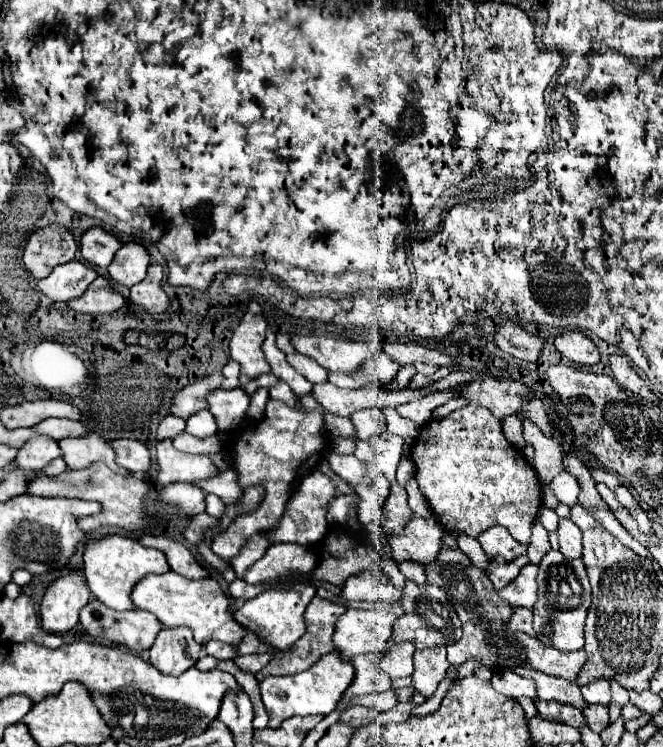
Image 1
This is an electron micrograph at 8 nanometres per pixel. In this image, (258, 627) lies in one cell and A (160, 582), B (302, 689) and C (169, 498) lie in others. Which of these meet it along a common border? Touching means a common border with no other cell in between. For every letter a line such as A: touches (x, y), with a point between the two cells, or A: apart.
A: touches (238, 622)
B: apart
C: apart

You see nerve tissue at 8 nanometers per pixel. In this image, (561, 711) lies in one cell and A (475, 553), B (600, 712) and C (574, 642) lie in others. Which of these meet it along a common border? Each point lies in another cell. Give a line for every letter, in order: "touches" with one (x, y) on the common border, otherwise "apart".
A: apart
B: touches (584, 717)
C: apart

